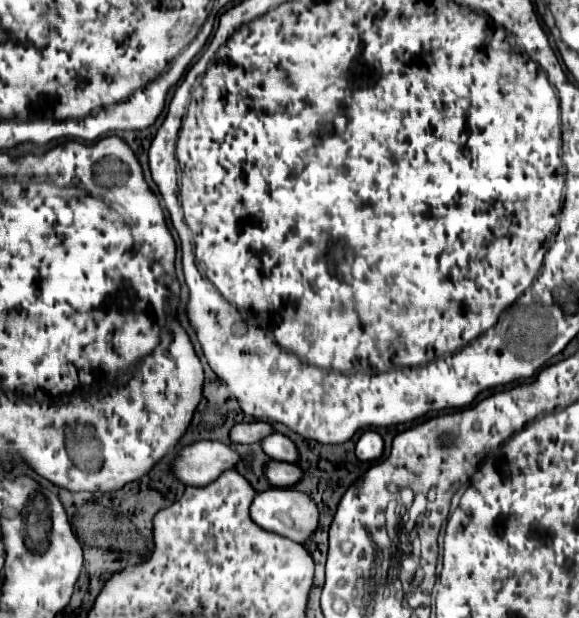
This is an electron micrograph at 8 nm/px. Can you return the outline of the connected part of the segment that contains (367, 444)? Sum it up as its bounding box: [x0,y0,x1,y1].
[355,430,383,462]

